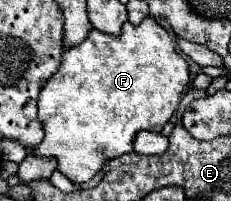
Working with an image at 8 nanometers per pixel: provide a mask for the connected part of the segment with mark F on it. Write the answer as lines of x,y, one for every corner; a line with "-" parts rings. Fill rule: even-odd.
145,17
137,27
127,21
119,37
93,29
83,45
63,51
59,71
41,89
37,105
45,137
31,149
31,153
35,157
57,159
57,169
71,183
85,183
105,165
105,161
133,151
133,141
139,131
159,133
175,113
189,81
187,61
177,53
175,41
153,17

